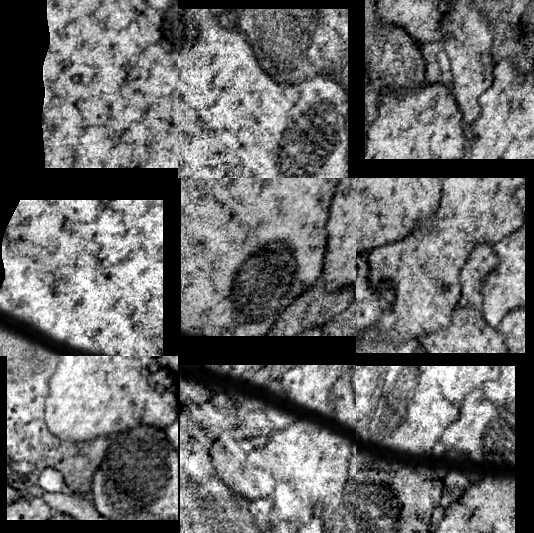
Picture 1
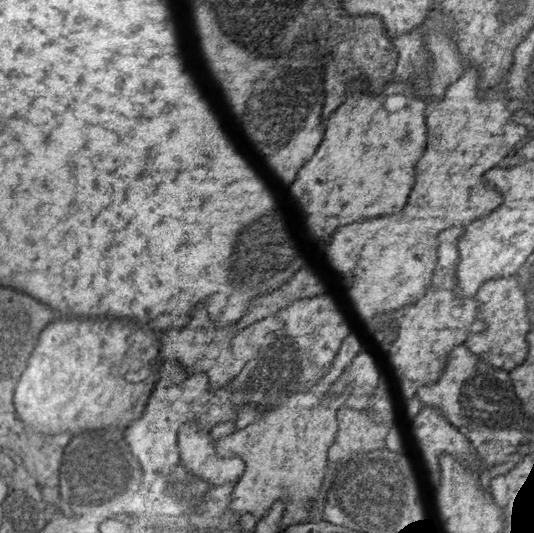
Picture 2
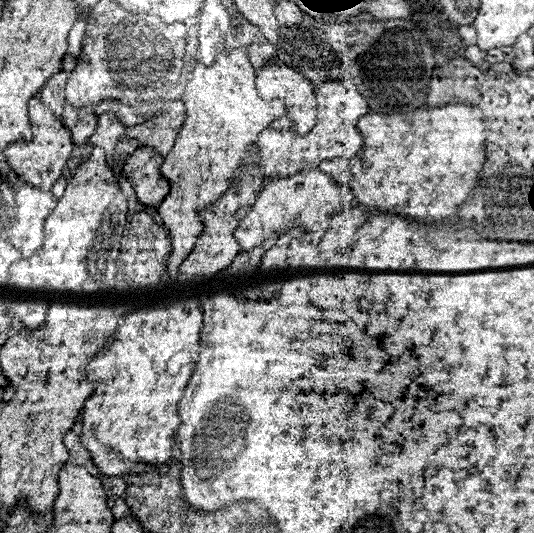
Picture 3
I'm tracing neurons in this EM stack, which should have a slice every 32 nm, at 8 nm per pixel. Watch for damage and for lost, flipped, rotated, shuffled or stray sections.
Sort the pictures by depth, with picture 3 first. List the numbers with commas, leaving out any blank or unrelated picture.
3, 1, 2

